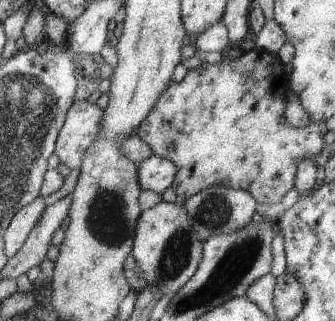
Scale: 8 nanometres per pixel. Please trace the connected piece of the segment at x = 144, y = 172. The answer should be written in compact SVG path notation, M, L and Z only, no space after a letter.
M156 154L142 162L139 167L142 190L154 191L158 195L164 194L173 185L178 171L172 161Z

